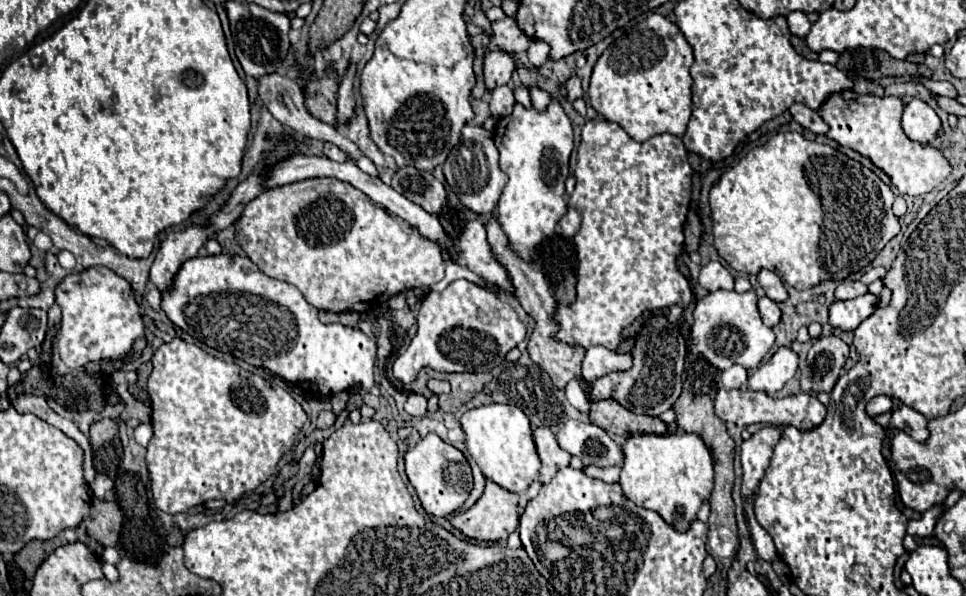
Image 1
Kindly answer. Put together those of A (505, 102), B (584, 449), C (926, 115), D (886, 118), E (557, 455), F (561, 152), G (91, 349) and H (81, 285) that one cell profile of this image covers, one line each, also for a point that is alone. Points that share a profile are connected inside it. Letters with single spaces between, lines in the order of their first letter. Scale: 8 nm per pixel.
A
B
C
D
E
F
G H

